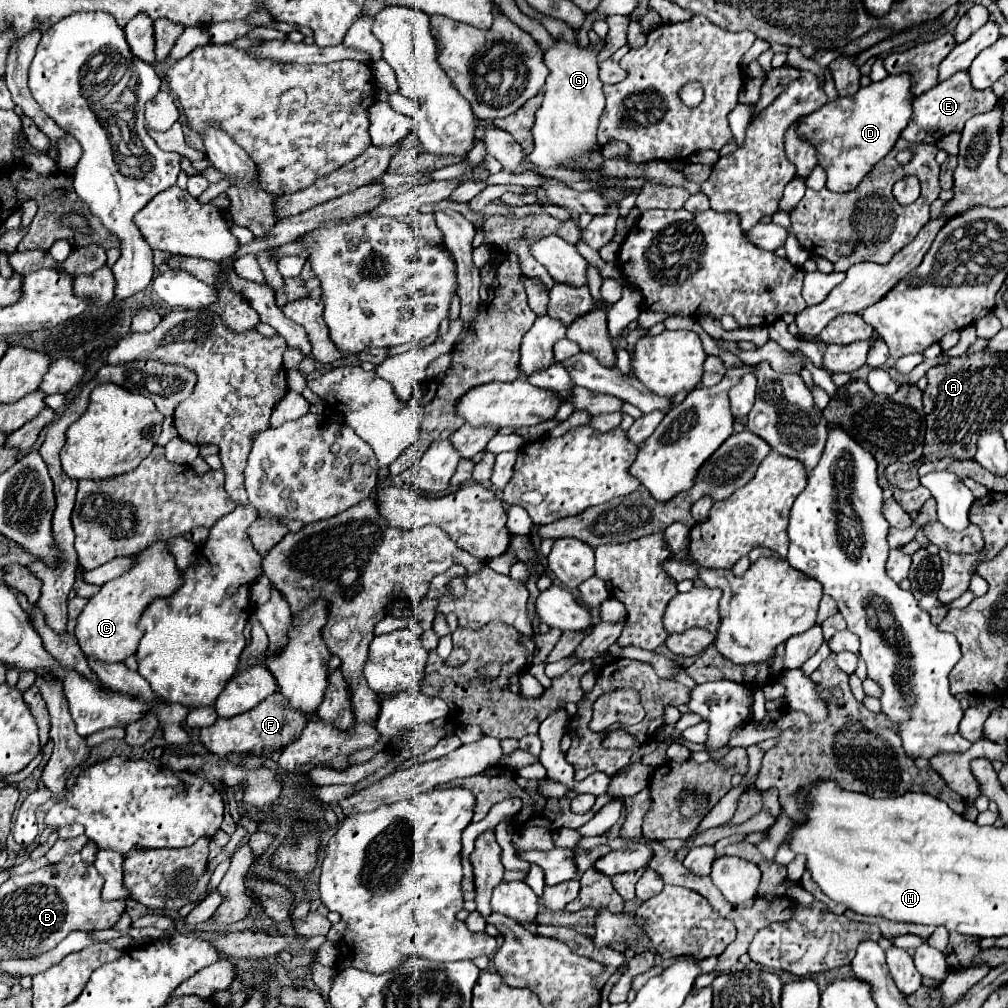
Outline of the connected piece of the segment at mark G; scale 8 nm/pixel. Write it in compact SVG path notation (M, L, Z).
M557 40L557 44L543 56L551 74L547 76L545 98L531 128L535 150L529 154L529 160L541 170L563 166L569 170L585 168L593 154L601 150L597 128L605 110L605 96L595 56L593 50L581 50L575 42L565 40Z

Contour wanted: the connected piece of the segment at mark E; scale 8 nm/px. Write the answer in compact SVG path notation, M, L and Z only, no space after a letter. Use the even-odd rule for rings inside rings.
M967 70L955 72L951 78L939 82L935 88L931 88L929 92L915 98L913 116L911 116L909 124L907 124L907 128L901 132L901 136L905 140L909 140L909 142L937 142L945 134L961 132L969 118L993 110L997 100L999 98L995 96L995 92L991 88L975 90Z

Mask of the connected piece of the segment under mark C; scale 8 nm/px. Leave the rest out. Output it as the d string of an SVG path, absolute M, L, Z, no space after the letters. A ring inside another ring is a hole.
M155 542L139 554L139 564L125 572L123 576L107 582L101 590L89 598L85 610L77 618L75 638L87 658L101 660L105 664L123 662L125 658L137 652L141 630L137 628L137 620L141 618L145 606L157 596L173 594L181 586L181 576L177 572L173 556L167 552L165 542Z

